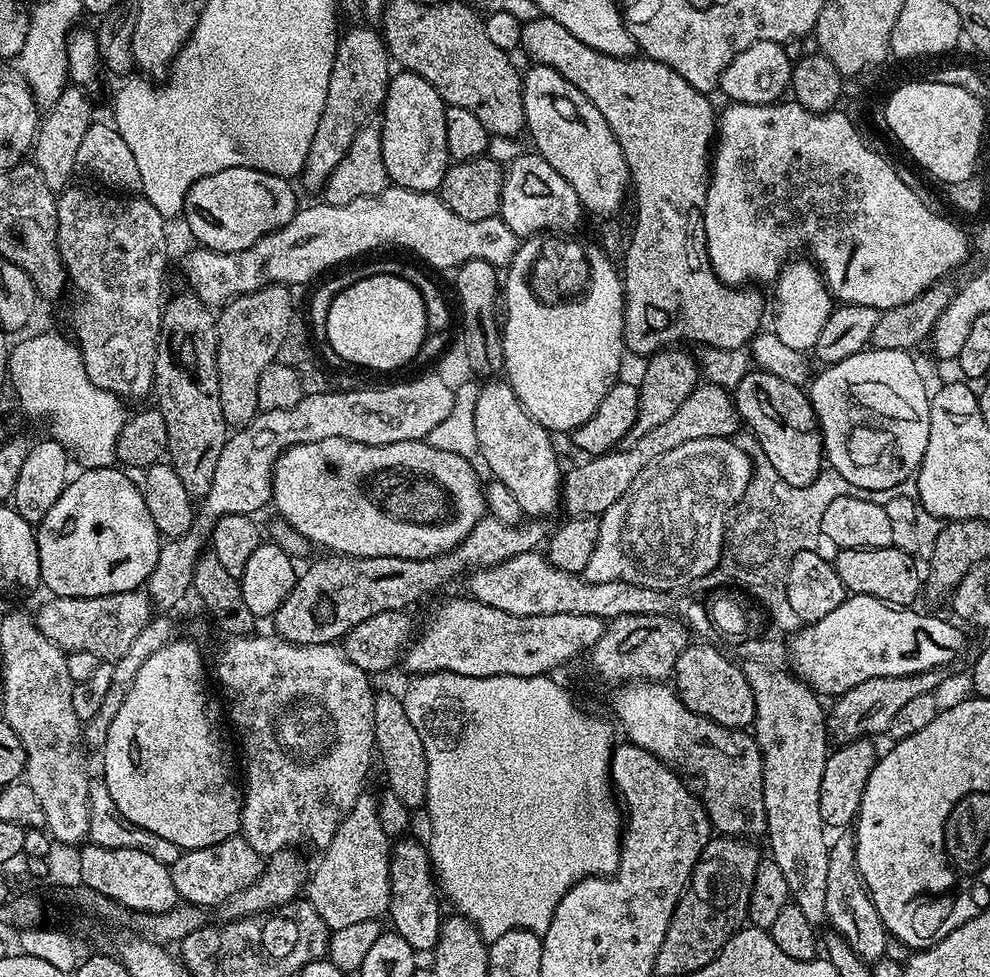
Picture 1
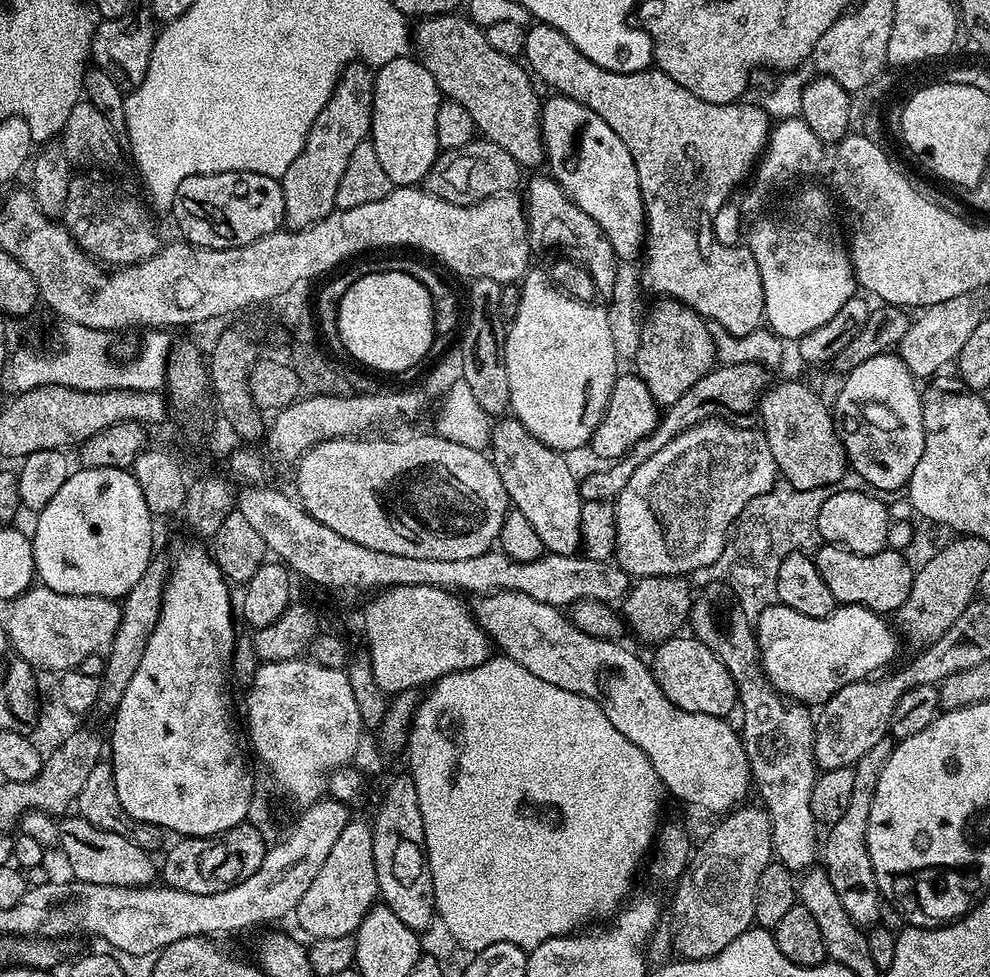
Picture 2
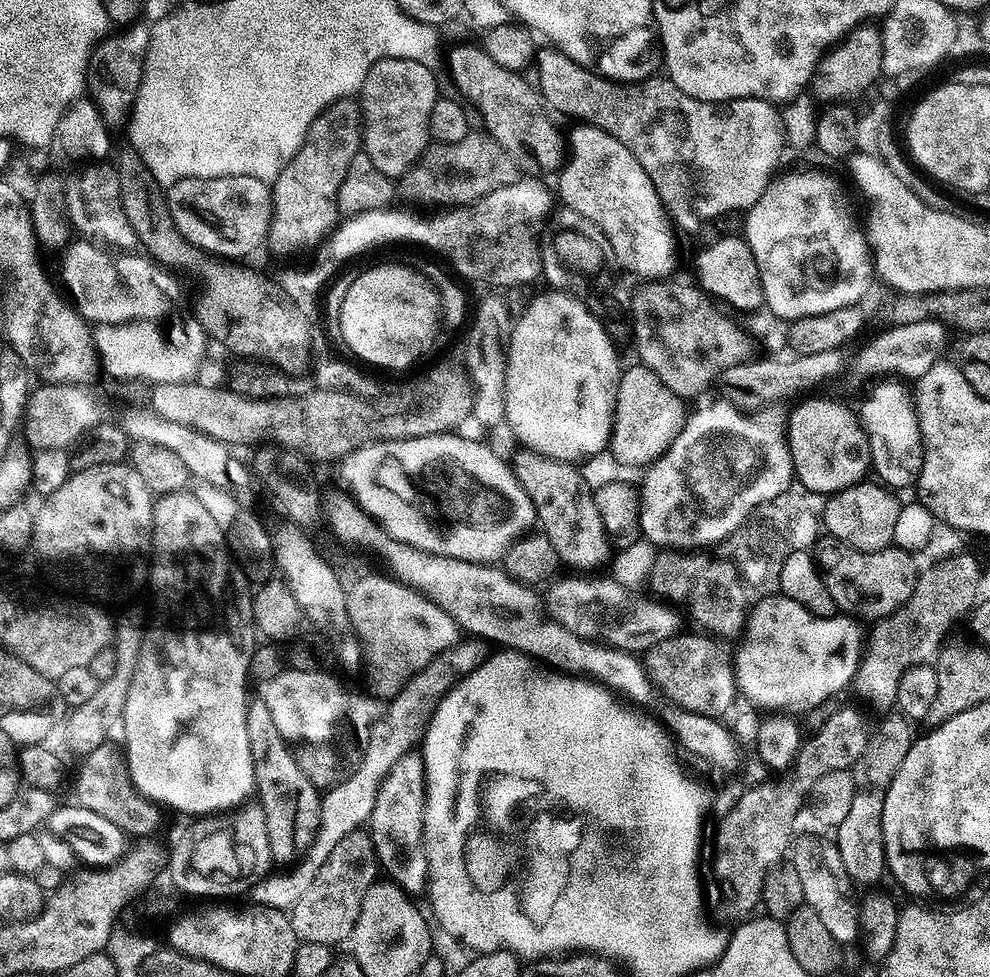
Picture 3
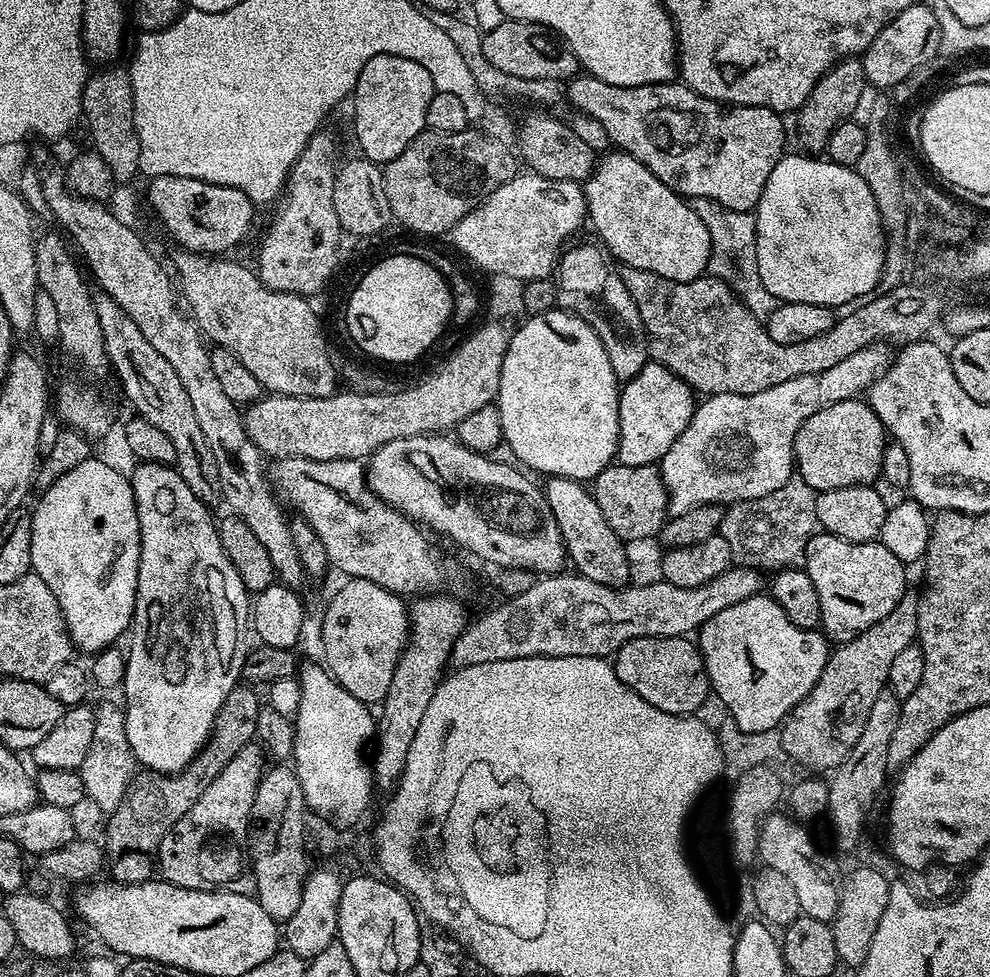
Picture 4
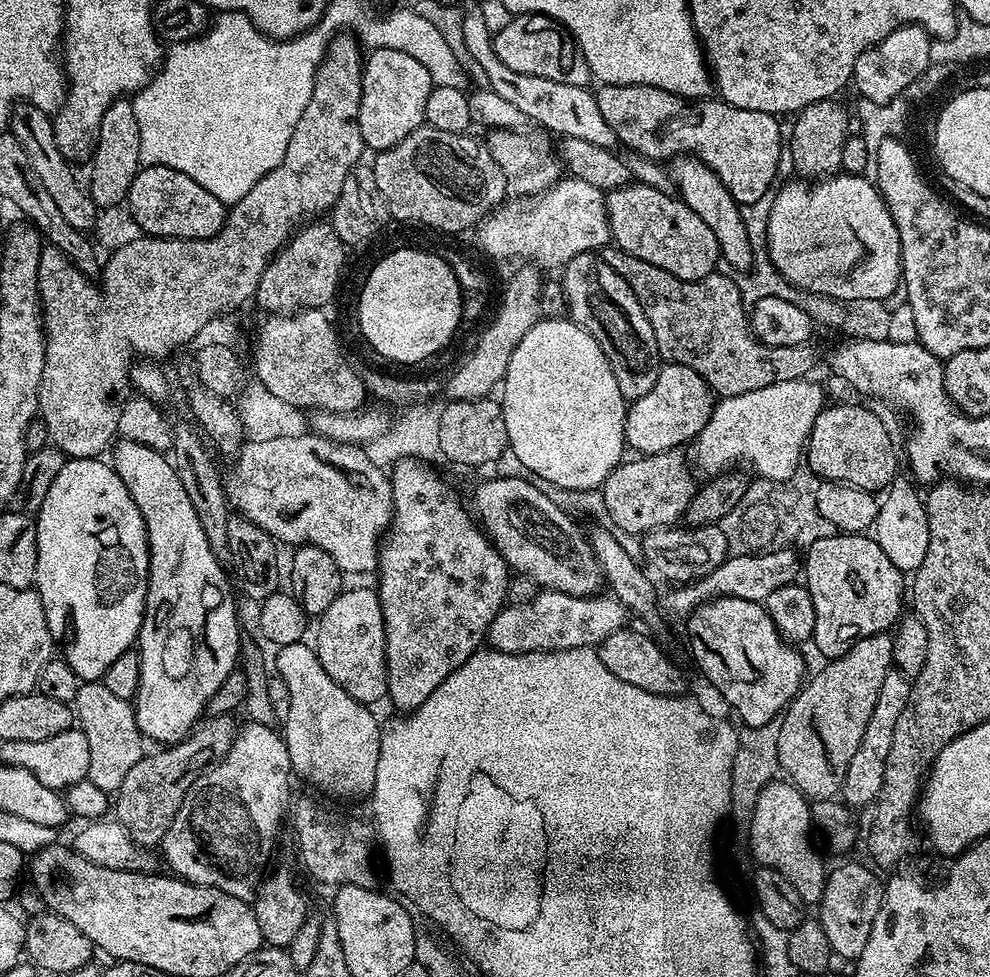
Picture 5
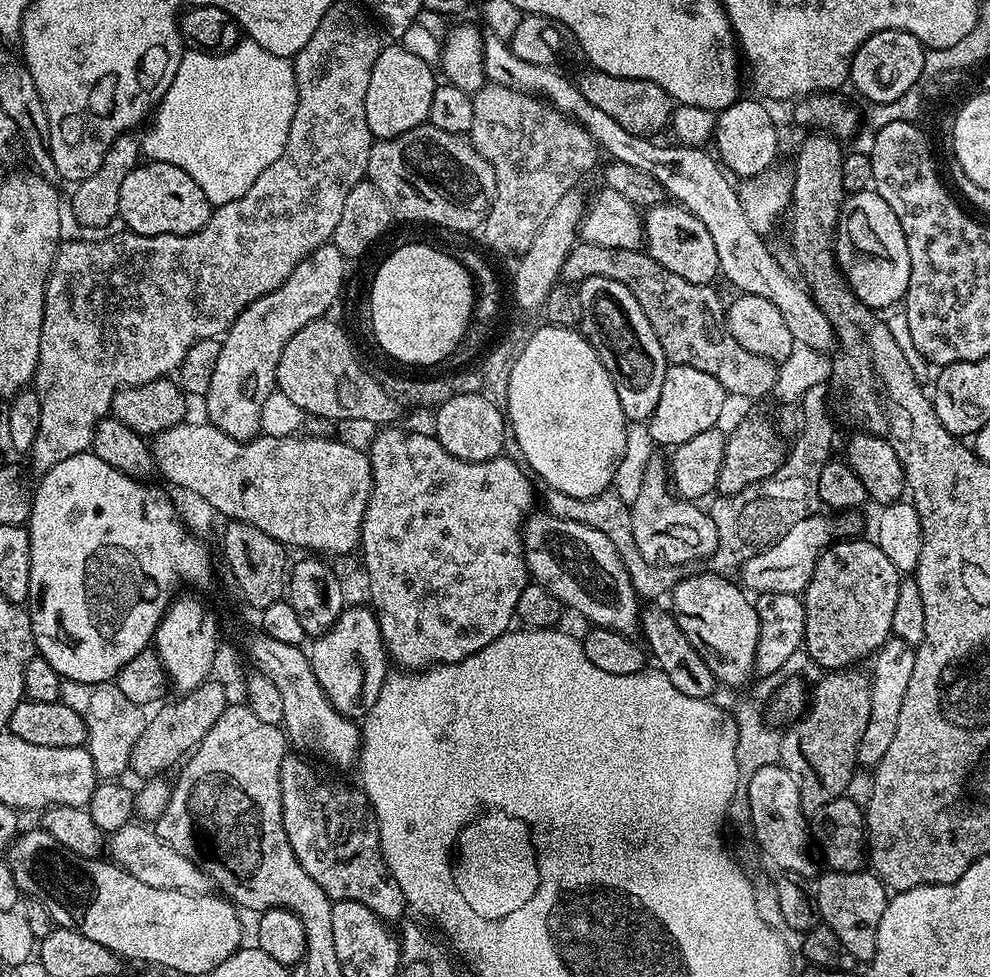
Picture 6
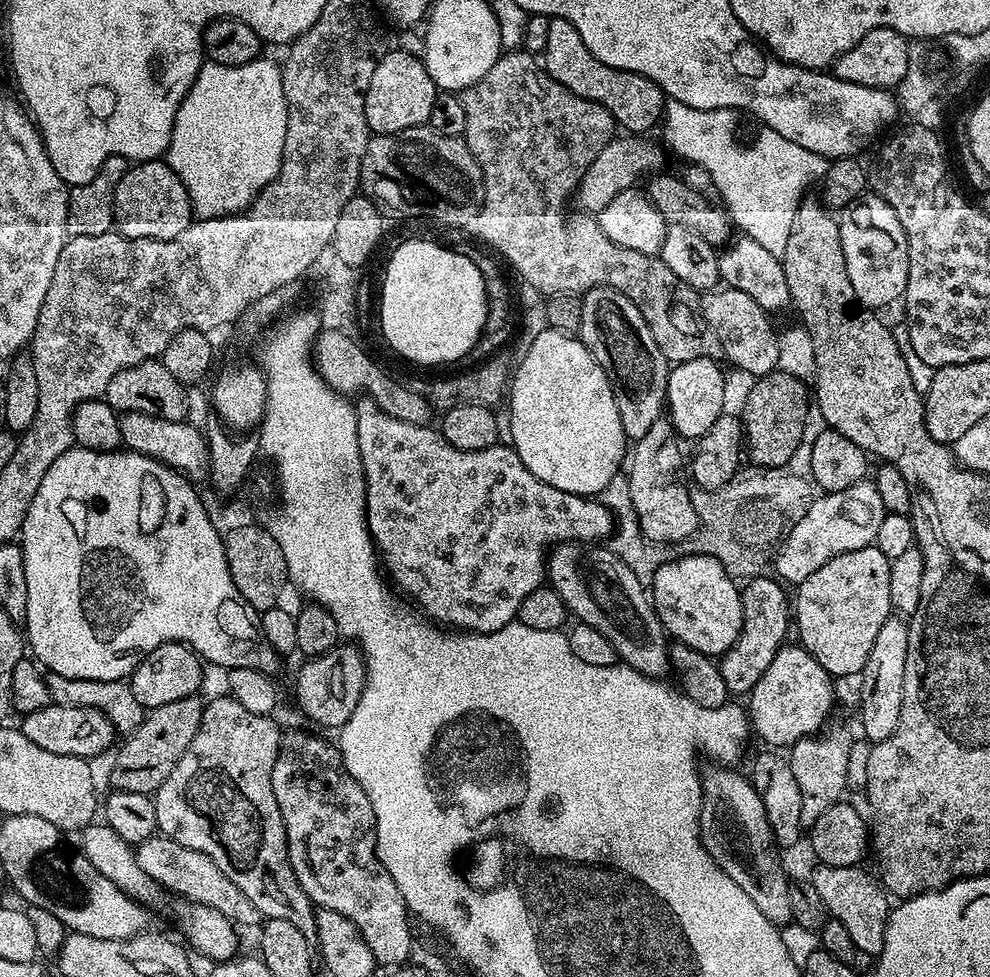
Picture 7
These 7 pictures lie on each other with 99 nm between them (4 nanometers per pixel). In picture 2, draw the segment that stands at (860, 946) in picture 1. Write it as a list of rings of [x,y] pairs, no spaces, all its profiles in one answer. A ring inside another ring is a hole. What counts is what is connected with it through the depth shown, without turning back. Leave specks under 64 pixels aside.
[[[886,738],[878,742],[874,750],[866,750],[866,754],[862,754],[860,761],[852,768],[854,790],[850,806],[847,807],[846,814],[827,829],[828,841],[825,844],[823,841],[822,844],[822,867],[828,873],[830,884],[834,886],[834,892],[841,899],[846,914],[850,914],[853,922],[861,926],[875,925],[879,921],[876,919],[880,916],[882,893],[876,881],[876,872],[870,862],[867,834],[874,790],[878,786],[878,778],[882,774],[885,762],[890,758],[893,747],[893,741]]]

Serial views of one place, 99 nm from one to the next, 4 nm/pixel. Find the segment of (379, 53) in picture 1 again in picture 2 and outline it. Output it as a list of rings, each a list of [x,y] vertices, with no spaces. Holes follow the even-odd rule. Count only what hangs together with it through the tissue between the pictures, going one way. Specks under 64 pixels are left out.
[[[357,62],[344,69],[326,106],[322,106],[322,114],[314,118],[314,126],[310,126],[310,134],[306,134],[306,142],[298,158],[294,158],[286,174],[279,177],[284,218],[289,229],[308,228],[337,211],[338,182],[342,182],[342,174],[346,174],[350,154],[369,139],[372,130],[373,79],[373,69],[366,64]]]

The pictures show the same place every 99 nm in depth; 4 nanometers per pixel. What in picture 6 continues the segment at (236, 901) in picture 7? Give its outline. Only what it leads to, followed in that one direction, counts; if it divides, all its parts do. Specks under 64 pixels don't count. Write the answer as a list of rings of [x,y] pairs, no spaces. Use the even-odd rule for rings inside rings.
[[[126,823],[107,837],[106,852],[111,863],[126,870],[126,874],[134,874],[138,882],[146,882],[146,886],[154,886],[157,890],[182,890],[190,894],[205,894],[209,891],[209,878],[197,864],[190,862],[186,854],[178,854],[174,846],[162,842],[162,838],[158,838],[151,827],[136,823]]]

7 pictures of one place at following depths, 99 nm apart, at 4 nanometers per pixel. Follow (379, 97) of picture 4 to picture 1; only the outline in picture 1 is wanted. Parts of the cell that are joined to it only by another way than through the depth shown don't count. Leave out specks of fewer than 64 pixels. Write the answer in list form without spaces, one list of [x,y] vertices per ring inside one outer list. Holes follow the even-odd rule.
[[[403,70],[397,73],[389,79],[382,109],[384,121],[378,124],[386,174],[395,187],[435,193],[450,167],[446,146],[446,105],[426,78]]]

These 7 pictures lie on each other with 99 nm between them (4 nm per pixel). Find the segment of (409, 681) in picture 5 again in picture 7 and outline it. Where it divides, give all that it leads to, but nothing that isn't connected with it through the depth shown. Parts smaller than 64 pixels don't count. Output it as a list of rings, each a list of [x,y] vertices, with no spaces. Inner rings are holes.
[[[367,394],[361,395],[355,401],[354,407],[356,429],[358,430],[358,450],[364,467],[364,481],[368,487],[368,529],[372,534],[372,541],[376,543],[383,571],[390,577],[391,583],[427,619],[437,625],[462,632],[502,630],[502,626],[516,620],[522,601],[535,588],[541,587],[545,583],[546,557],[553,546],[561,542],[604,542],[613,535],[612,511],[599,498],[579,496],[573,492],[558,490],[558,486],[550,486],[546,482],[542,482],[534,474],[530,474],[530,470],[524,465],[522,458],[518,458],[516,449],[507,443],[497,442],[492,448],[486,450],[458,450],[458,446],[450,446],[450,442],[446,442],[444,435],[435,427],[428,424],[402,422],[402,418],[394,418],[394,414],[386,414],[386,410],[382,410],[382,406],[378,406],[378,402],[374,402]]]

